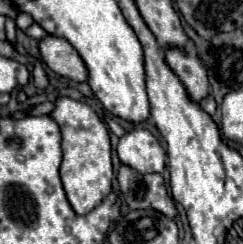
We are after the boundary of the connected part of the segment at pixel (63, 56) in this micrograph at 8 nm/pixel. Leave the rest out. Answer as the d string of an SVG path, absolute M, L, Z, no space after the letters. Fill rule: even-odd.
M46 36L38 42L38 50L42 60L46 62L46 66L50 70L54 70L56 74L76 80L76 82L86 82L88 72L86 66L80 58L80 54L74 50L74 46L60 38L60 36Z

